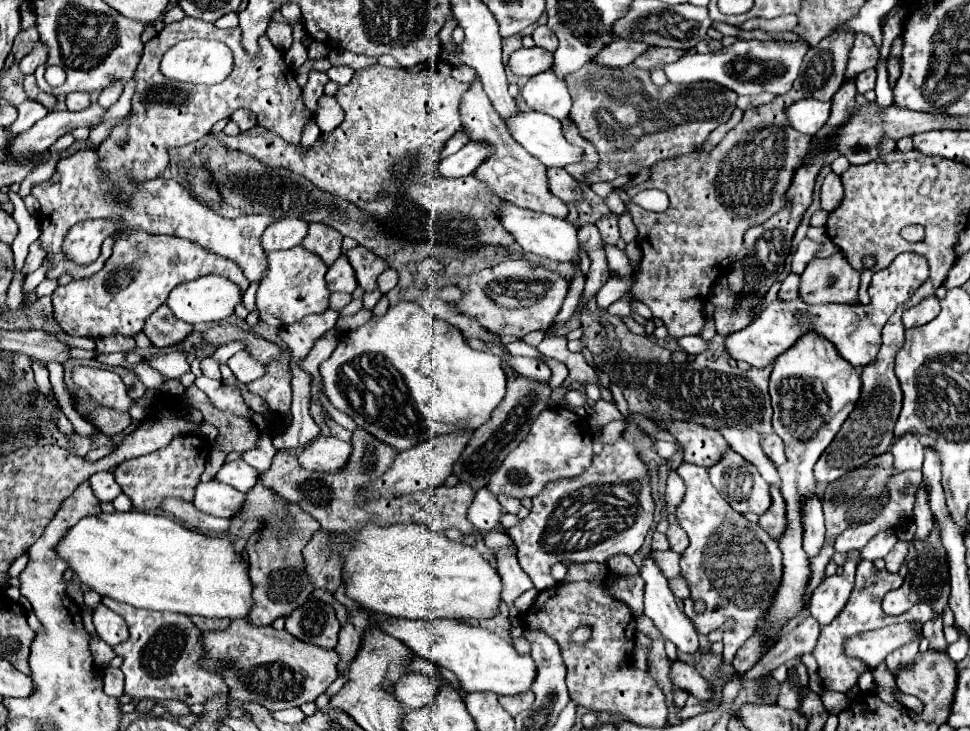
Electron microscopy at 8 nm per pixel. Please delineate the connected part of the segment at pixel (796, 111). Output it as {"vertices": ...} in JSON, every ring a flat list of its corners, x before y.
{"vertices":[[802,98,796,104,790,104,784,110,784,114,794,130,814,136,816,130,824,126,830,116,830,102,822,102,816,98]]}

